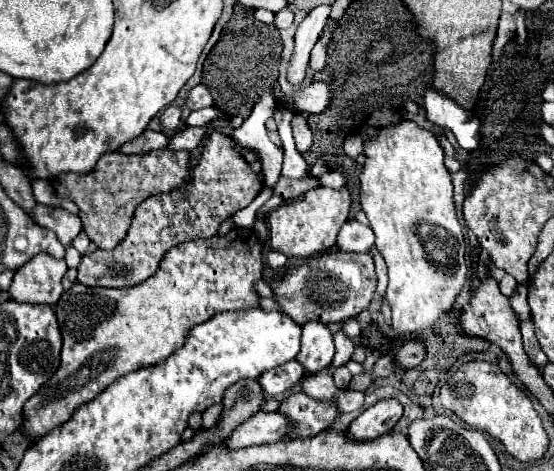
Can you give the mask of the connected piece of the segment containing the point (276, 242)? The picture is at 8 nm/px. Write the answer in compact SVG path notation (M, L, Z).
M316 187L308 191L300 201L280 205L268 213L268 225L272 231L272 249L292 257L314 257L318 253L330 251L336 245L336 235L340 227L348 221L350 193L348 189L334 191L328 187Z

